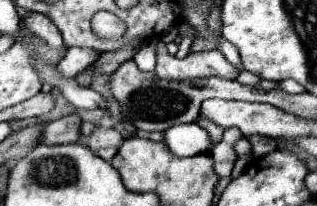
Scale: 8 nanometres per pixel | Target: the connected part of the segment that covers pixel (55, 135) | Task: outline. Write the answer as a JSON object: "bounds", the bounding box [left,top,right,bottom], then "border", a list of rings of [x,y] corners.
{"bounds":[38,113,82,145],"border":[[[72,113],[68,117],[62,117],[62,119],[56,119],[56,121],[50,121],[50,123],[44,123],[38,143],[40,145],[74,143],[80,137],[80,133],[78,133],[80,123],[82,123],[82,119],[77,113]]]}

